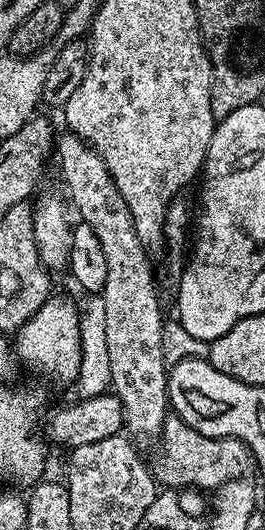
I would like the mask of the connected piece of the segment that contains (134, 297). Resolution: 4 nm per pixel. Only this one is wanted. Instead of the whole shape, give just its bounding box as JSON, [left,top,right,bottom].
[56,130,168,445]

